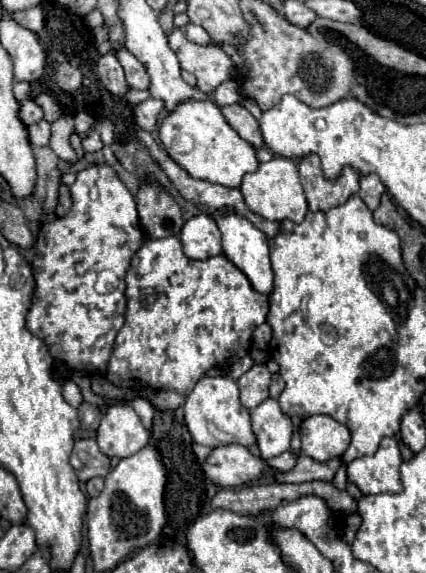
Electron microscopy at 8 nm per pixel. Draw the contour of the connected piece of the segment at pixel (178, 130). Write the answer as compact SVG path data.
M186 101L172 111L160 125L160 141L166 153L194 179L238 189L242 177L260 167L256 149L244 141L224 119L212 101Z

